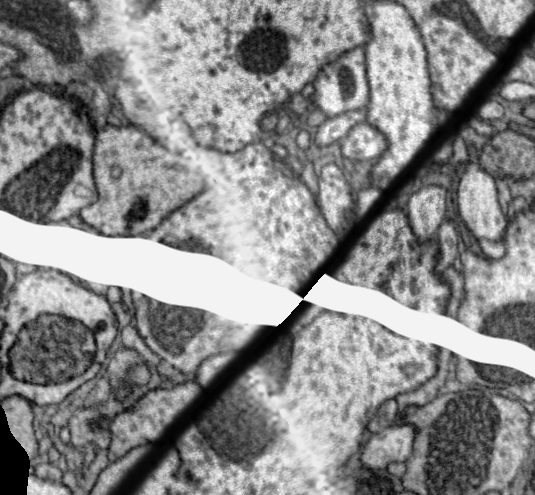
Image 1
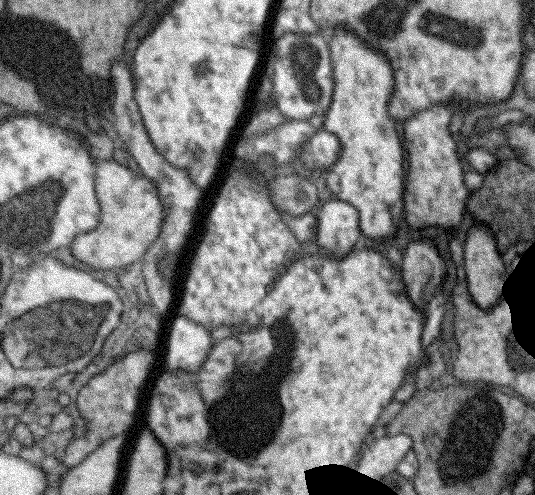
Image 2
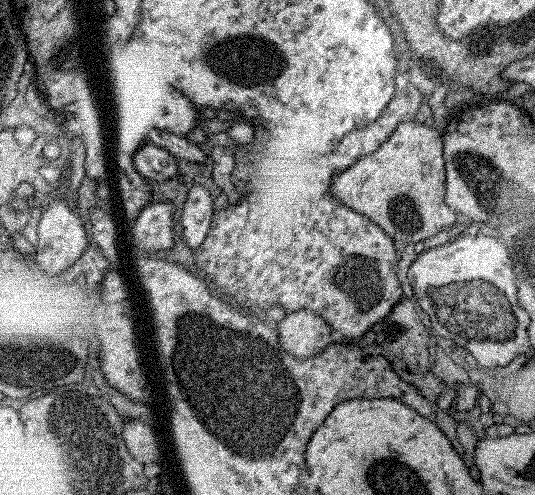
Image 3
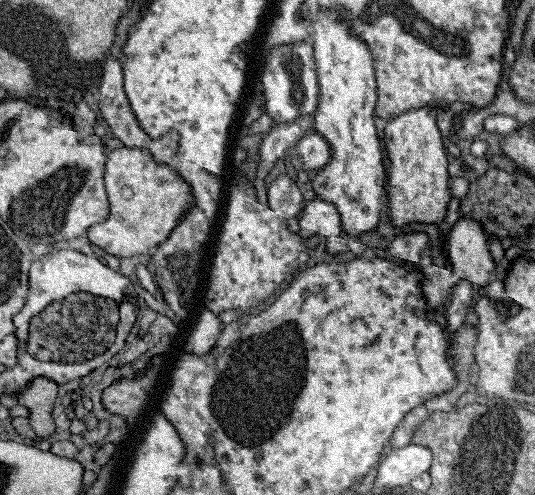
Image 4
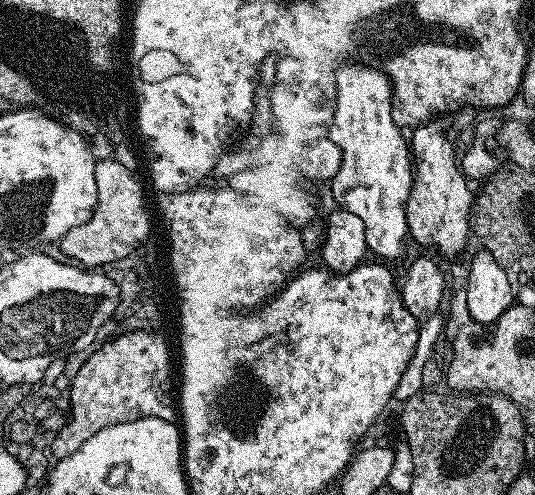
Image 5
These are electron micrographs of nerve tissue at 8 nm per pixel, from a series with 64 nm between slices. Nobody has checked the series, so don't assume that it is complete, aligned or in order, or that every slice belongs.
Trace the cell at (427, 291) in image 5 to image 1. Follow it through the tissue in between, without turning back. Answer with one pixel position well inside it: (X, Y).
(427, 208)

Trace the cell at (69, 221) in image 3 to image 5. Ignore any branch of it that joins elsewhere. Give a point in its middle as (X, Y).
(489, 296)

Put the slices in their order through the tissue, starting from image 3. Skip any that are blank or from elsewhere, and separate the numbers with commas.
3, 1, 4, 2, 5

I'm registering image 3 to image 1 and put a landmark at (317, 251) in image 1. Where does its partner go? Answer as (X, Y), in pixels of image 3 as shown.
(215, 265)

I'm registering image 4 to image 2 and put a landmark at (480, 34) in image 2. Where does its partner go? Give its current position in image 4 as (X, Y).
(457, 38)

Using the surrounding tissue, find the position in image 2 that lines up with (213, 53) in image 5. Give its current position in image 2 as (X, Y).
(251, 32)

